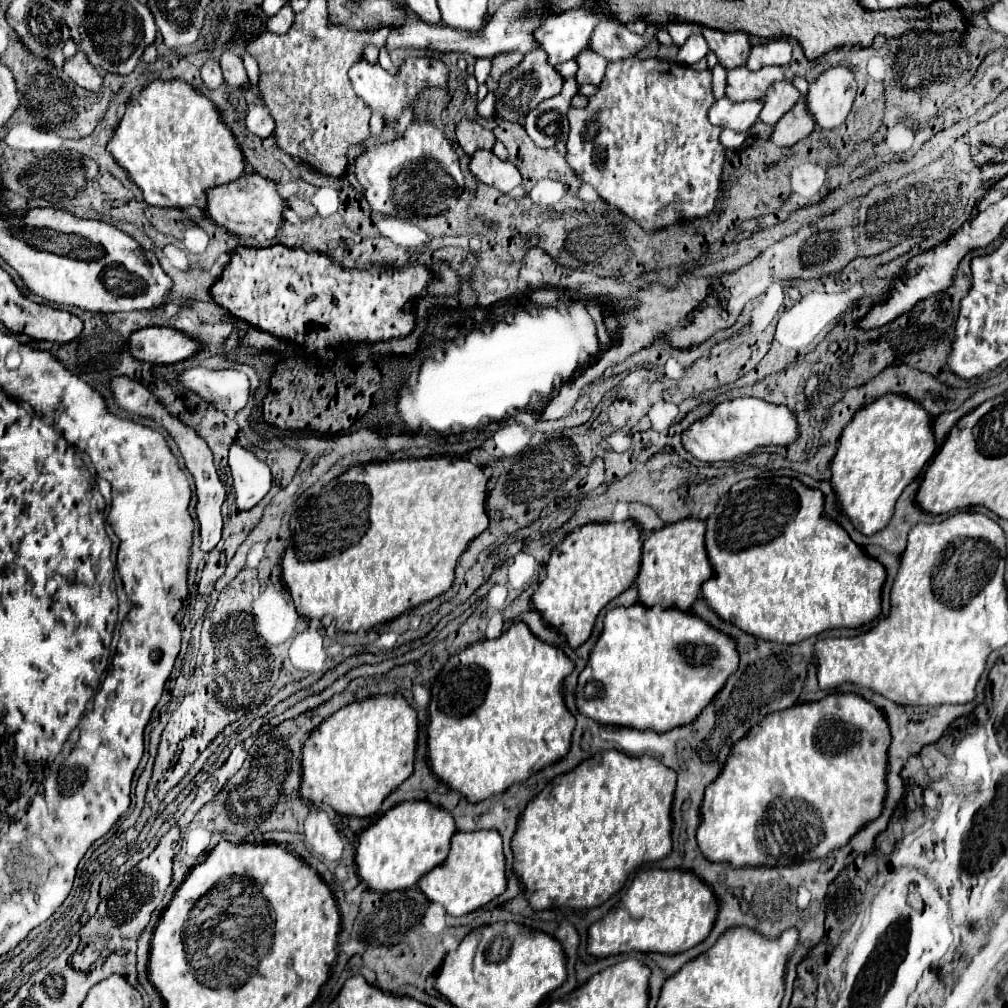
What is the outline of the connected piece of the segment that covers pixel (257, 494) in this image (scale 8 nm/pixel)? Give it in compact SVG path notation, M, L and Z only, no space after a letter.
M231 444L229 448L229 466L235 484L237 508L253 508L271 488L271 470L255 456L255 452L239 444Z

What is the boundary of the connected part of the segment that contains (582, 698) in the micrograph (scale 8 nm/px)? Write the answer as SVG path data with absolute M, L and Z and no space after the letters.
M633 604L629 608L613 608L605 616L605 626L595 642L589 662L579 674L577 682L577 708L587 718L593 718L609 726L631 726L637 730L667 732L671 728L689 724L695 720L703 706L723 688L729 674L737 670L739 654L735 640L727 634L707 626L693 612L683 612L679 608L645 608L643 604Z

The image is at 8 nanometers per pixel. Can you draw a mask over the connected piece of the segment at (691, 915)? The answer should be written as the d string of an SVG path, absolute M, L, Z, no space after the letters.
M685 870L637 872L619 906L589 926L587 954L605 958L625 952L681 954L699 944L713 928L719 902L711 888Z

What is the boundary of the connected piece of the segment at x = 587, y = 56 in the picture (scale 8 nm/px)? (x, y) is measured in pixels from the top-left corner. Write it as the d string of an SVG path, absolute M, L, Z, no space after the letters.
M593 50L581 52L579 58L575 58L577 62L577 74L575 80L577 84L599 84L603 80L605 68L607 68L607 60L599 54L595 54Z

